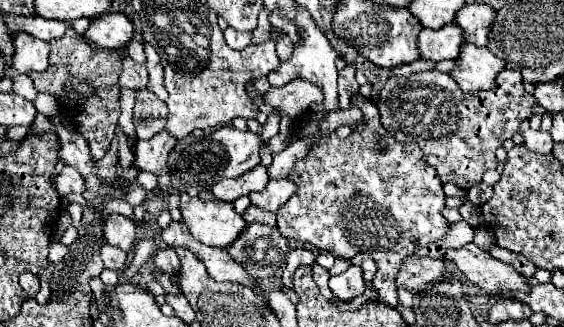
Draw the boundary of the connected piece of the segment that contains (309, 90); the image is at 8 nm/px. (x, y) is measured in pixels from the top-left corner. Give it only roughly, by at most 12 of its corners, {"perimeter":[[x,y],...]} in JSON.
{"perimeter":[[294,79],[264,93],[266,105],[294,119],[324,95]]}

